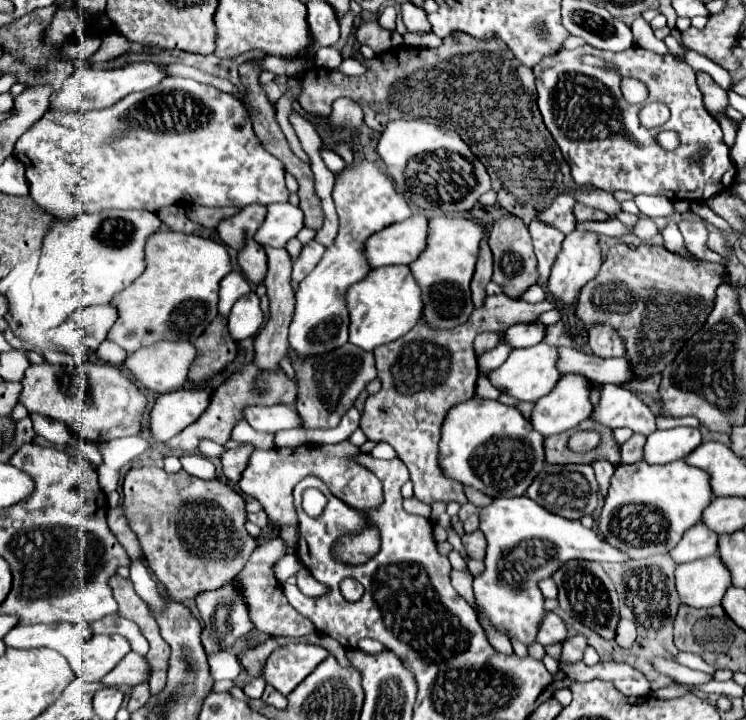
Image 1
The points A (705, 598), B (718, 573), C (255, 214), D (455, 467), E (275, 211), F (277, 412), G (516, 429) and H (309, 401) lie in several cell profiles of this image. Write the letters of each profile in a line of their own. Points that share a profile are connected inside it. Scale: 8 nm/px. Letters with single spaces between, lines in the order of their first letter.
A B
C
D G
E
F
H

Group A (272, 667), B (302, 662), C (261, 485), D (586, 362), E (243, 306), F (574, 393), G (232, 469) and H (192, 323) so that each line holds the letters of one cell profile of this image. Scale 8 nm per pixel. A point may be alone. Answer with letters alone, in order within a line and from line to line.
A B
C
D
E
F
G
H

